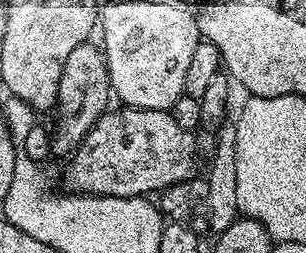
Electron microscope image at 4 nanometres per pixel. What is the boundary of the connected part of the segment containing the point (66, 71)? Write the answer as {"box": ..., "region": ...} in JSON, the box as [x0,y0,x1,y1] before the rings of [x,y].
{"box":[52,42,112,156],"region":[[[93,42],[83,43],[74,49],[63,65],[62,78],[56,94],[56,129],[53,128],[52,155],[69,156],[84,140],[86,133],[101,118],[112,101],[109,71],[103,50]]]}

